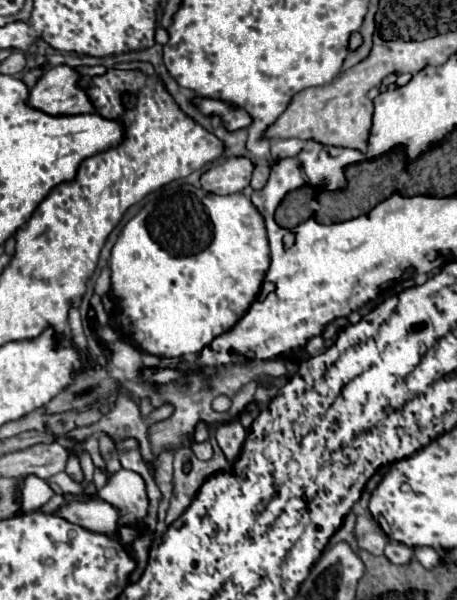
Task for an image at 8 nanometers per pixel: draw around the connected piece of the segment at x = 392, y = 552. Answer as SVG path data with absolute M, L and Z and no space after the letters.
M391 542L391 544L385 546L385 556L387 556L393 564L405 564L405 562L409 562L409 560L413 558L413 550L411 550L409 546L405 546L405 544L395 544L395 542Z

